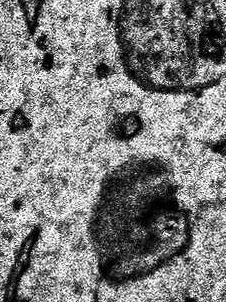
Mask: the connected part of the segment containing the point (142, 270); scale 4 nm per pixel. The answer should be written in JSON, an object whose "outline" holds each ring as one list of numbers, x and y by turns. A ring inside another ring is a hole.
{"outline":[[130,161,130,165,122,165,106,180,98,209,94,209,92,227,104,283,127,285,129,281,150,277,150,273,166,269,190,249,194,225,190,213,178,202,175,187,170,173,158,161]]}

